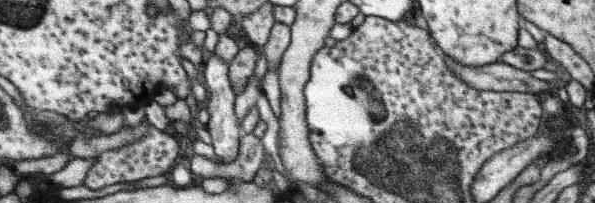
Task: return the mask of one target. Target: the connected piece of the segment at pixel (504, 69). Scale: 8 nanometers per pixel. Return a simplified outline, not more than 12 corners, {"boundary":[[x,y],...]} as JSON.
{"boundary":[[502,61],[448,67],[479,91],[551,94],[554,85]]}

